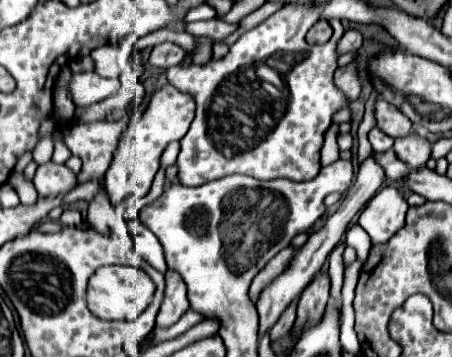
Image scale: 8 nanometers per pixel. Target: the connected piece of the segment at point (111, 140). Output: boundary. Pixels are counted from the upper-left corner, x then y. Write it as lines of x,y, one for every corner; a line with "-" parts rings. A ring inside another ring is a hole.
128,118
110,120
110,122
102,120
90,124
74,122
64,128
62,132
64,144
70,148
74,156
82,158
82,170
78,182
104,176
126,128
128,128

